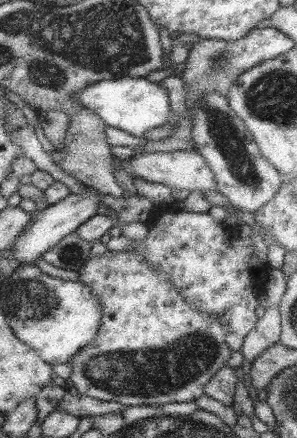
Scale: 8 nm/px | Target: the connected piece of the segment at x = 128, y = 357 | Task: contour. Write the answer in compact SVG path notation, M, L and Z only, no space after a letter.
M108 250L102 256L91 257L91 259L83 265L83 268L79 269L78 273L78 281L81 282L81 284L87 284L93 292L93 297L99 298L99 302L101 302L101 306L103 306L103 309L101 309L103 318L101 319L101 325L99 325L99 331L97 331L95 339L85 345L83 349L79 349L70 362L71 368L73 369L67 381L75 386L79 393L95 397L97 400L115 401L115 403L121 404L124 407L157 407L159 404L168 404L169 402L192 402L205 395L205 385L207 385L218 370L226 366L227 360L231 358L232 353L229 345L226 343L223 325L221 325L217 319L210 318L207 314L191 308L191 305L184 302L183 295L179 293L179 289L169 281L169 275L161 271L155 271L141 255L137 255L137 253L131 251L115 252Z

